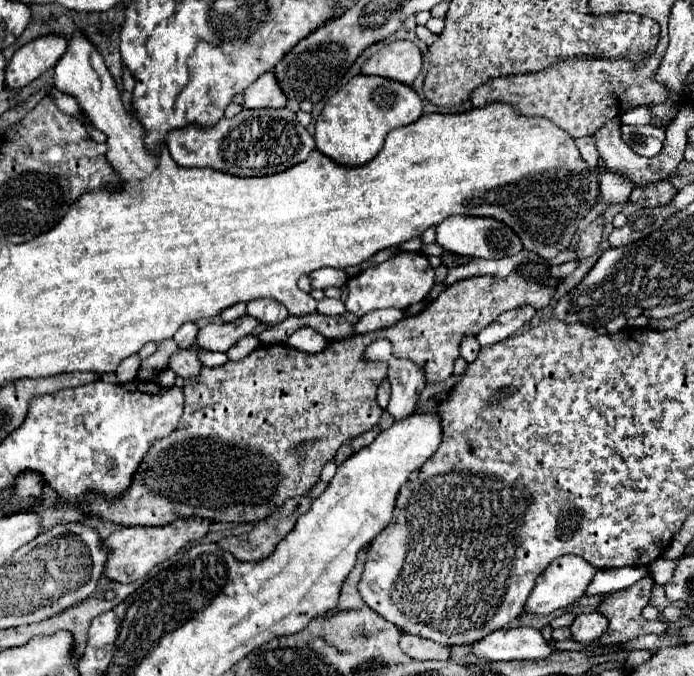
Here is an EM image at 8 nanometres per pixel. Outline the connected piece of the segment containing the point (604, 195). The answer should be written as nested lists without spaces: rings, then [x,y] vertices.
[[[592,166],[592,170],[598,176],[598,186],[600,186],[600,194],[598,194],[598,204],[610,208],[614,204],[624,204],[628,202],[628,196],[634,188],[632,180],[628,180],[626,176],[620,176],[616,172],[610,170],[602,170],[600,166]]]

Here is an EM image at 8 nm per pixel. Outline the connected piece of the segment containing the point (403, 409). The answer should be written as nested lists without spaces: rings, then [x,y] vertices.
[[[392,358],[388,364],[390,364],[388,380],[392,384],[392,398],[386,410],[396,420],[402,420],[414,412],[420,392],[428,384],[426,370],[406,358]]]

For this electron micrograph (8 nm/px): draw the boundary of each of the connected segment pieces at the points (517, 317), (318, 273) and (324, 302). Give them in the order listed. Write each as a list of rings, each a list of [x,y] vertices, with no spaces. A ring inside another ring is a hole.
[[[520,306],[520,308],[508,310],[498,320],[494,320],[494,324],[484,328],[476,336],[480,341],[480,346],[484,348],[484,346],[494,346],[496,342],[502,342],[504,338],[512,336],[518,328],[522,328],[528,320],[532,320],[534,314],[536,314],[536,310],[532,306]]]
[[[318,268],[310,272],[312,288],[328,288],[328,286],[342,286],[346,282],[346,272],[340,268]]]
[[[322,298],[318,302],[318,312],[328,316],[342,316],[346,312],[345,303],[342,298]]]

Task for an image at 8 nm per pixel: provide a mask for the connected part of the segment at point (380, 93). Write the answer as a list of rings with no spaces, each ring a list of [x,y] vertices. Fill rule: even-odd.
[[[354,76],[332,98],[326,100],[316,120],[316,148],[344,166],[362,166],[382,148],[390,130],[408,126],[422,114],[422,100],[412,86],[378,76]]]

